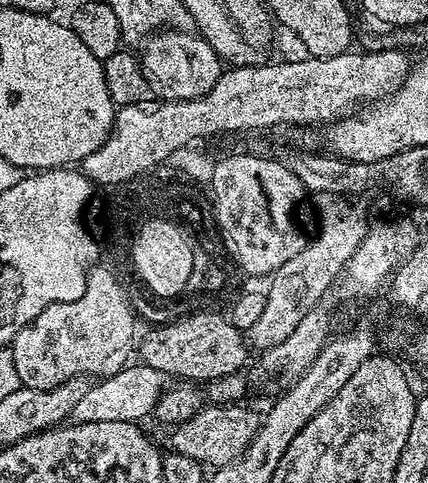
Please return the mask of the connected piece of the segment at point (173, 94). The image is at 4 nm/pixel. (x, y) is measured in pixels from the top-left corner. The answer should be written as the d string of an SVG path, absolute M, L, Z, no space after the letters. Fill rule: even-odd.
M155 31L144 40L138 51L138 58L144 74L152 80L155 94L164 101L186 101L202 97L210 93L210 89L214 89L222 74L222 61L218 53L210 49L210 45L199 33L191 31Z

